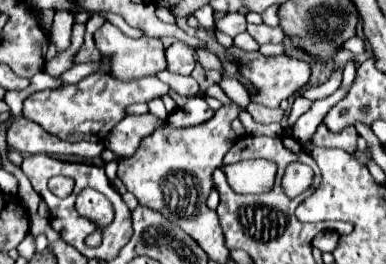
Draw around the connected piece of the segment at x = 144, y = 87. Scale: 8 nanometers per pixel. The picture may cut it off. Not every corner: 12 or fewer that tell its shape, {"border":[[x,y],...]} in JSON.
{"border":[[105,70],[33,92],[21,114],[65,142],[105,140],[157,76]]}

